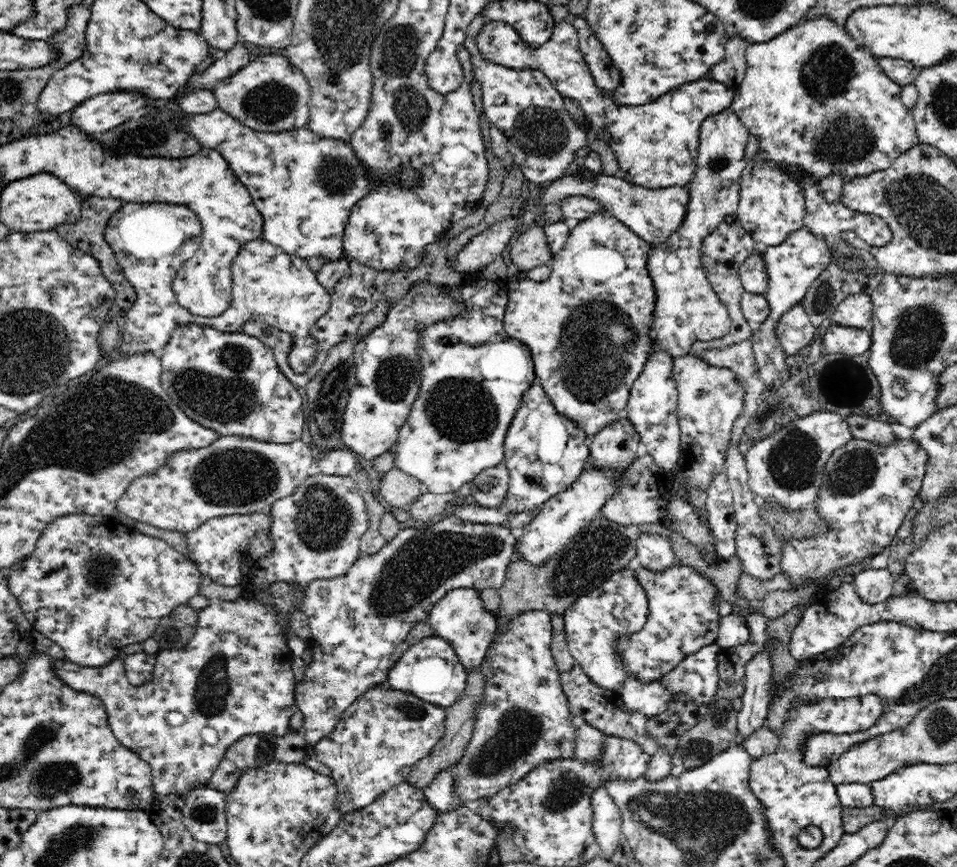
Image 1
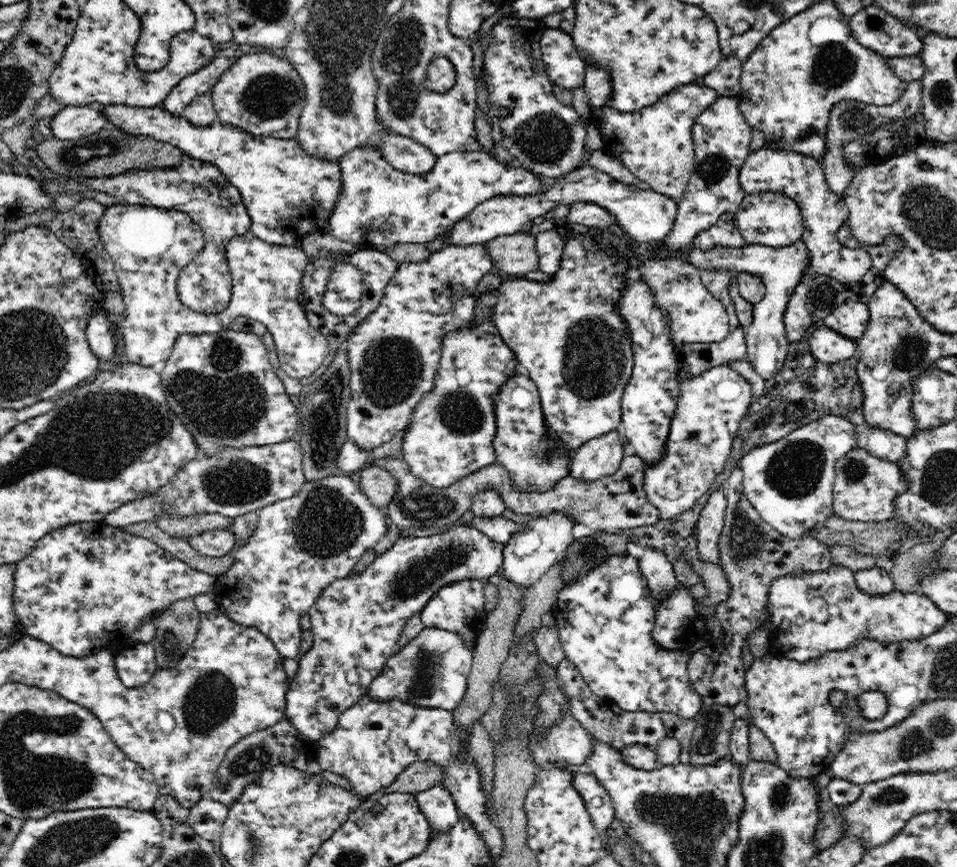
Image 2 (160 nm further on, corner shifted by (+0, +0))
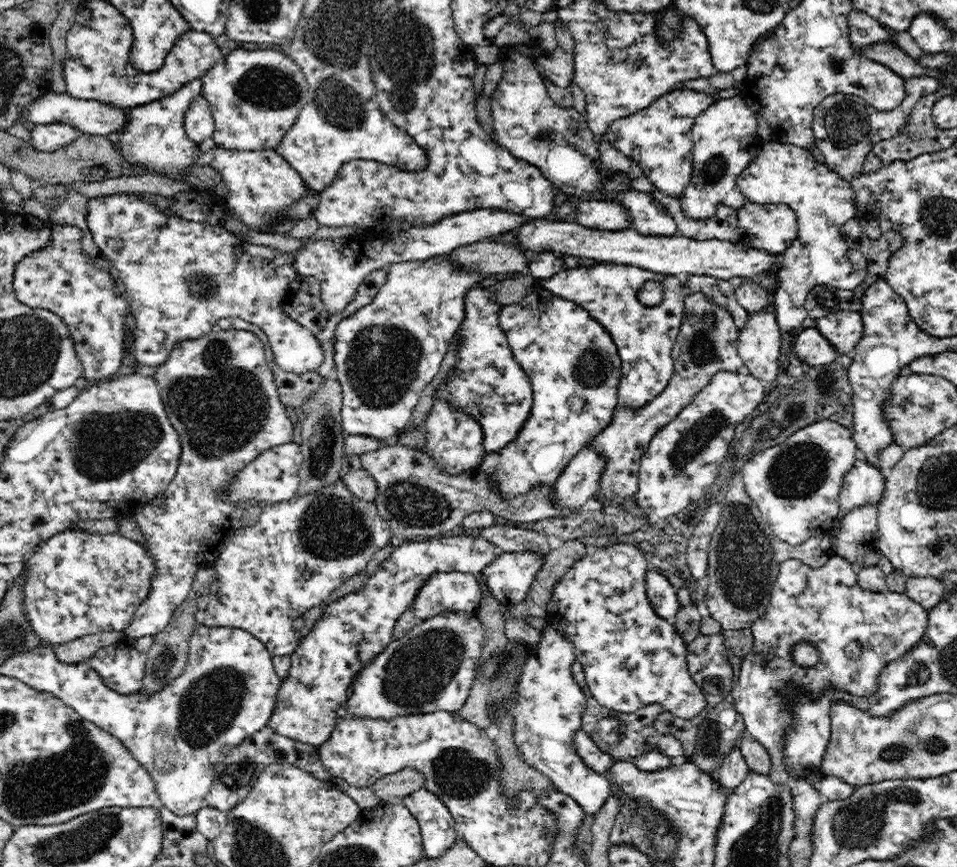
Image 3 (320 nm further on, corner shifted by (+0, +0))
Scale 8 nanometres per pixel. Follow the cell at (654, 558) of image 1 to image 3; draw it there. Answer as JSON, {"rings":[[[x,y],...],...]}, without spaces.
{"rings":[[[646,572],[647,597],[660,618],[672,621],[682,607],[677,588],[662,574]]]}

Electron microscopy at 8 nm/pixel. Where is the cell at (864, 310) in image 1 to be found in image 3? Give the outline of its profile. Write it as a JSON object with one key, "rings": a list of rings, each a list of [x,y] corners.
{"rings":[[[844,310],[815,319],[815,327],[830,339],[839,354],[846,354],[860,342],[863,335],[863,320],[860,312]]]}

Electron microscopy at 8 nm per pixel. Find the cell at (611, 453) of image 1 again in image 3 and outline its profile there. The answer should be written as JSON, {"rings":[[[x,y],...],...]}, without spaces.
{"rings":[[[588,446],[580,450],[554,484],[556,503],[566,511],[576,511],[586,504],[600,488],[600,476],[604,467],[605,461],[596,451]]]}

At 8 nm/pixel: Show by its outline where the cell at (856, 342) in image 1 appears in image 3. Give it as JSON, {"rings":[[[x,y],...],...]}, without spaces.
{"rings":[[[808,327],[798,333],[793,347],[798,360],[810,366],[827,365],[840,356],[834,343],[824,338],[816,327]]]}

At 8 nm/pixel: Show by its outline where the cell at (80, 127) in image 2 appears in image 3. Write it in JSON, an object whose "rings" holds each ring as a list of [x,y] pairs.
{"rings":[[[38,124],[32,128],[30,138],[36,149],[55,151],[78,136],[77,130],[69,124]]]}

